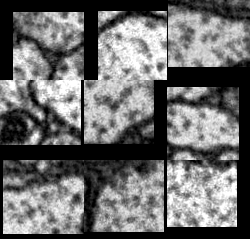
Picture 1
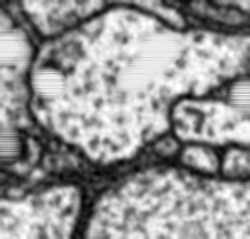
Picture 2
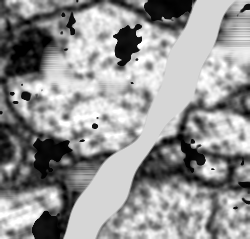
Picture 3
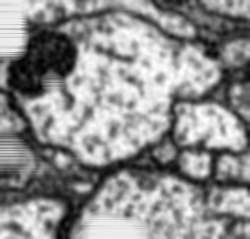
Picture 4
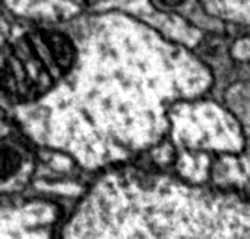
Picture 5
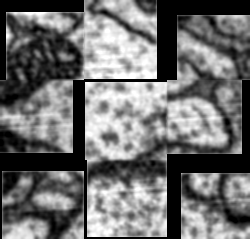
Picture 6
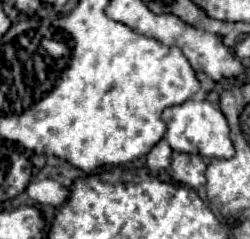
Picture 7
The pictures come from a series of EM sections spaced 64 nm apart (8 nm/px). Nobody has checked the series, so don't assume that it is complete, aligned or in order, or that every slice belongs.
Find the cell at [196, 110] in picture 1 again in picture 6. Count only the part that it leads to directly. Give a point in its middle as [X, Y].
[191, 120]

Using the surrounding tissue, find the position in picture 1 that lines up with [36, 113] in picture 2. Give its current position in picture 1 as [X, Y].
[33, 98]

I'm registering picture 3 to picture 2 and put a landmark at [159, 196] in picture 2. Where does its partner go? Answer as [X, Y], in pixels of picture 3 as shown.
[176, 206]

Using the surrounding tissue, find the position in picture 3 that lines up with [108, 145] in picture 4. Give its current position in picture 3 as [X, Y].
[93, 136]

